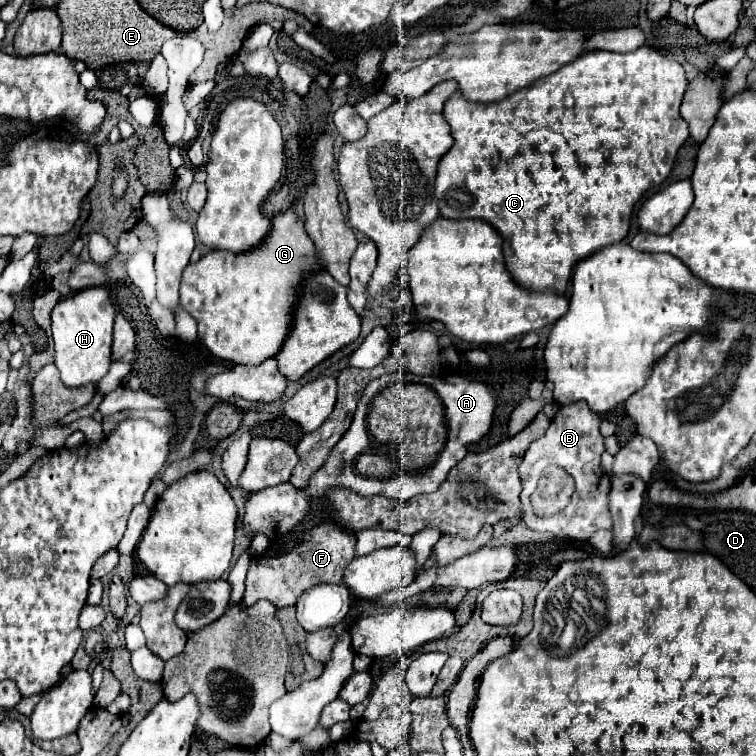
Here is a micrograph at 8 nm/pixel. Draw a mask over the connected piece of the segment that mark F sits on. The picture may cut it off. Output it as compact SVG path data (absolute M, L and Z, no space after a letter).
M322 524L318 528L308 530L304 534L304 542L286 556L252 558L246 576L246 592L240 606L248 608L258 600L270 600L278 608L284 608L284 606L294 606L302 590L308 590L318 582L346 586L344 570L354 560L354 546L356 546L356 536L350 530L338 524Z

